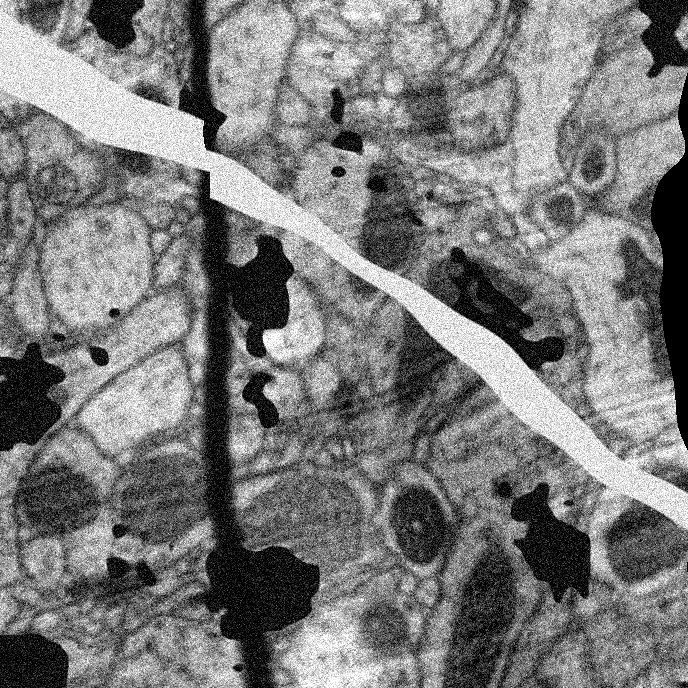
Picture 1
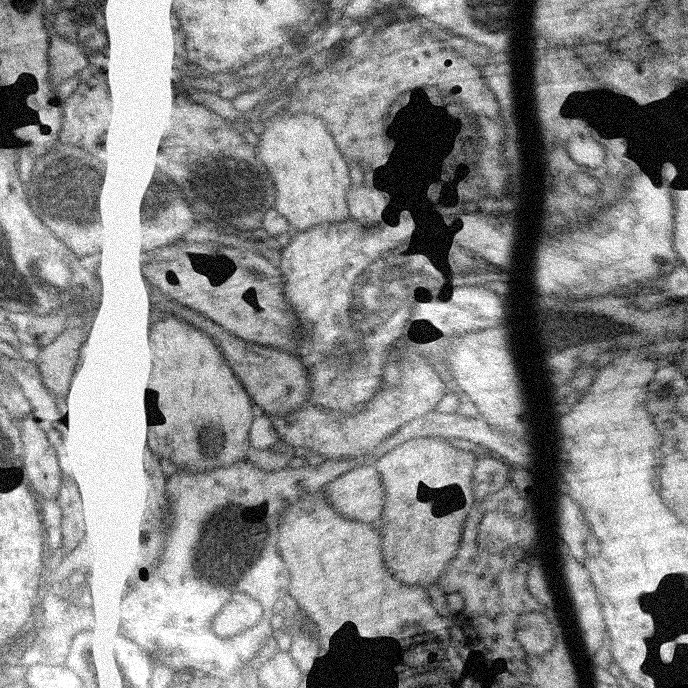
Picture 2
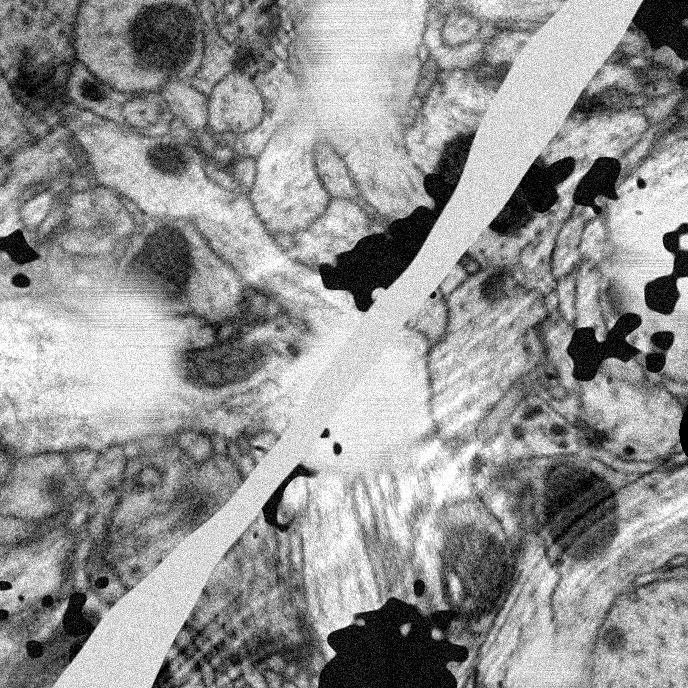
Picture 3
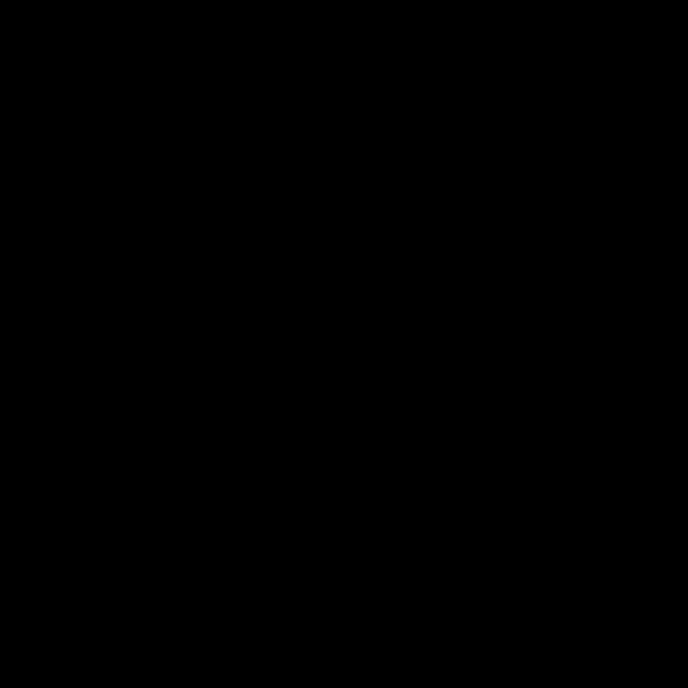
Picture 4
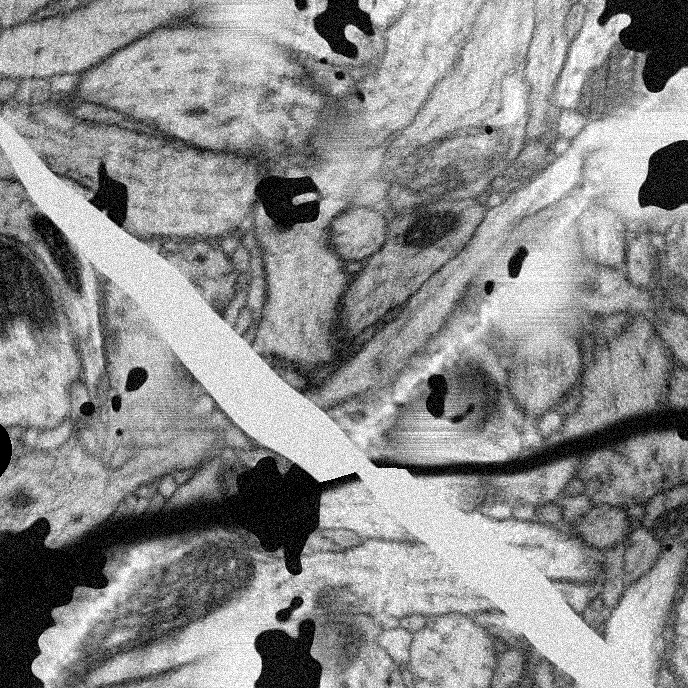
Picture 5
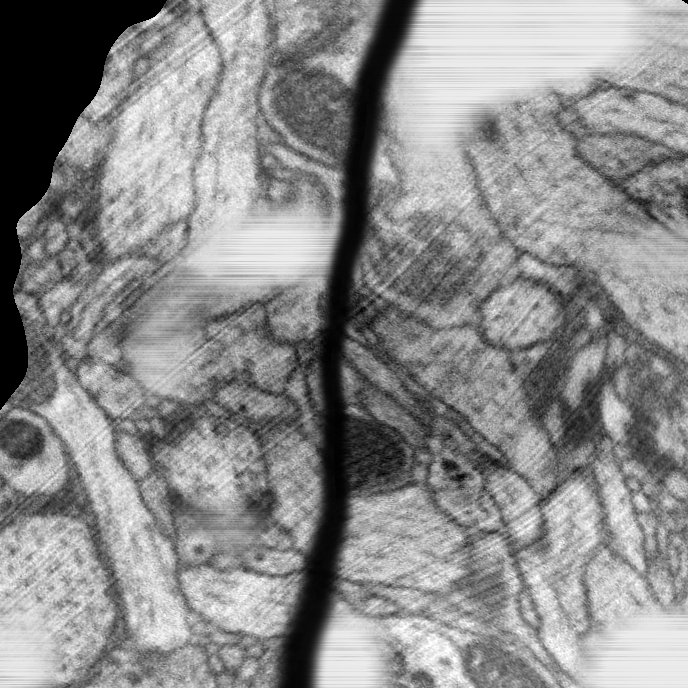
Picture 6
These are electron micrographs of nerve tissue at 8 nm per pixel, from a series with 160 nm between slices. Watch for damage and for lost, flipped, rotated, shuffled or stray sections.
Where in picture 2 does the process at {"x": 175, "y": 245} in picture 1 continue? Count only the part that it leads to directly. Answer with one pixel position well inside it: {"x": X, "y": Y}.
{"x": 352, "y": 433}

